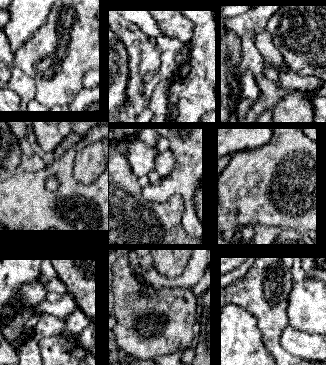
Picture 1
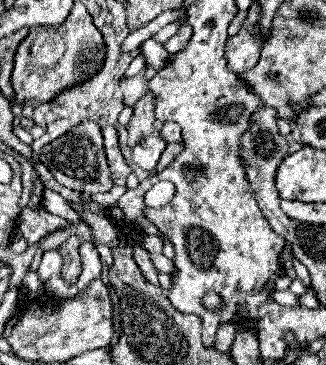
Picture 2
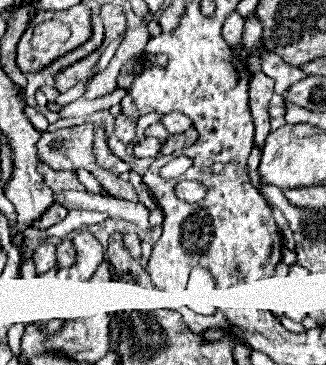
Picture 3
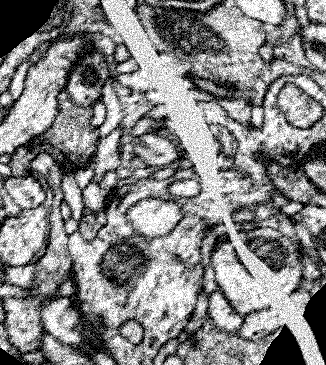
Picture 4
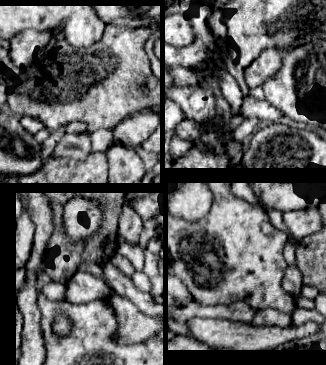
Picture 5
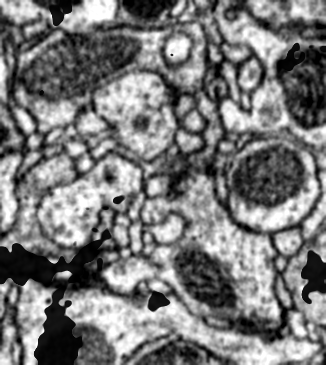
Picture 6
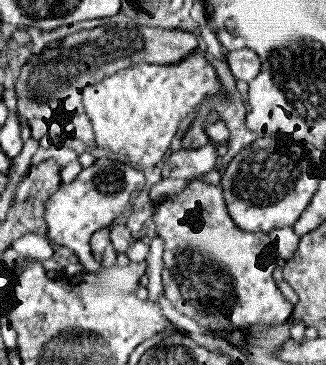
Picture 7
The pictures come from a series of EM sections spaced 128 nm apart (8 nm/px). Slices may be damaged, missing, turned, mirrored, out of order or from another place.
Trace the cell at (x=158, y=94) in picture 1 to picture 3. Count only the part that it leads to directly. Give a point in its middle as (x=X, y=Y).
(x=125, y=129)

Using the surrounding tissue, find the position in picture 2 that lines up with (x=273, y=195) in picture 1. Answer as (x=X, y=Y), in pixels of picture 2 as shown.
(x=63, y=72)

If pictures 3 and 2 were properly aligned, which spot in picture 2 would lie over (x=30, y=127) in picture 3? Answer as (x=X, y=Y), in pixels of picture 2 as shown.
(x=23, y=145)

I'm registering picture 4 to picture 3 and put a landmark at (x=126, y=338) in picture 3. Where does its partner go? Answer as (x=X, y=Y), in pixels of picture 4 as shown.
(x=26, y=264)

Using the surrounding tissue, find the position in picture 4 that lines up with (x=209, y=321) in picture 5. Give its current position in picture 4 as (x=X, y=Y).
(x=71, y=323)

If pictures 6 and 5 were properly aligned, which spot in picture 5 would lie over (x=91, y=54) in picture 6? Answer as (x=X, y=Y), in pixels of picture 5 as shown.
(x=82, y=60)

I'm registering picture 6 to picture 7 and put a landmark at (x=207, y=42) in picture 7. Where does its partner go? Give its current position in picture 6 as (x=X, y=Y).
(x=210, y=42)

